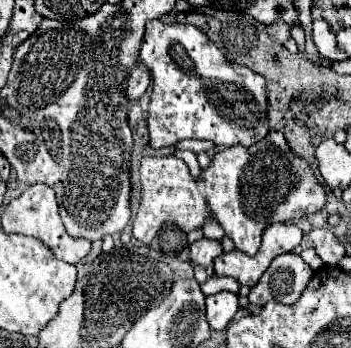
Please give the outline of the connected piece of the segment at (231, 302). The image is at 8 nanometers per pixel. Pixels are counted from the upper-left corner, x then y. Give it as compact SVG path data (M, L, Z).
M220 291L206 297L206 319L214 331L226 329L230 319L238 311L238 295L230 291Z

